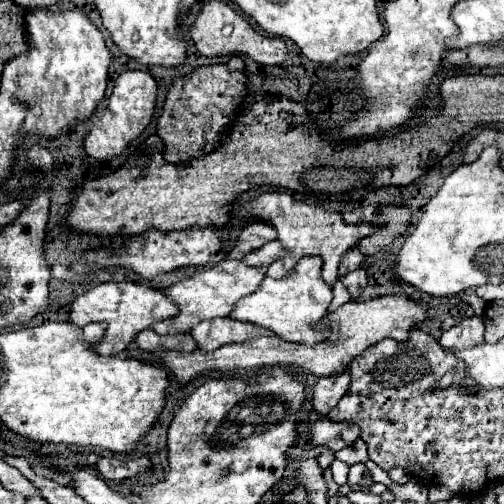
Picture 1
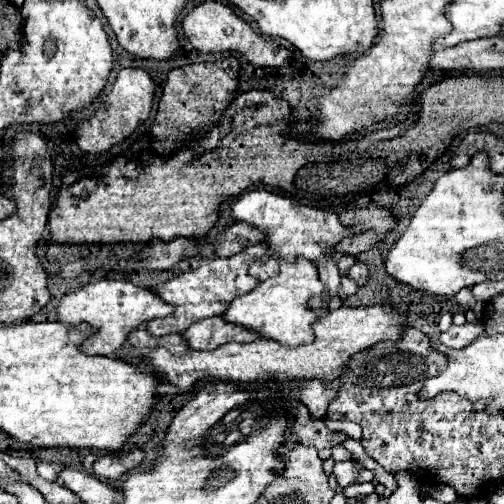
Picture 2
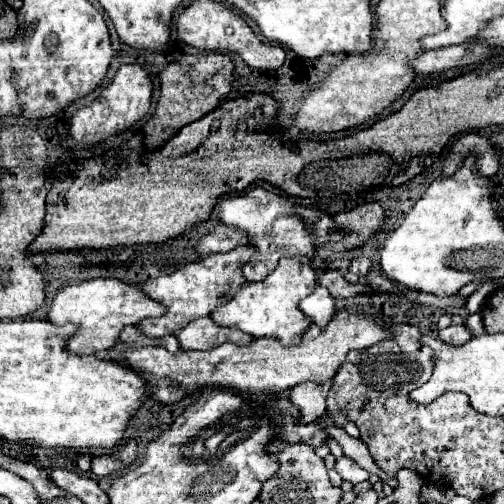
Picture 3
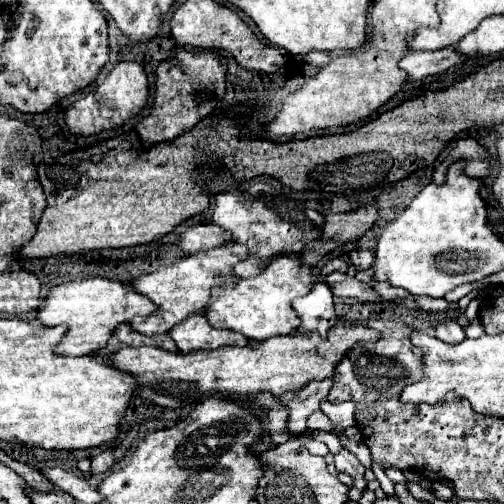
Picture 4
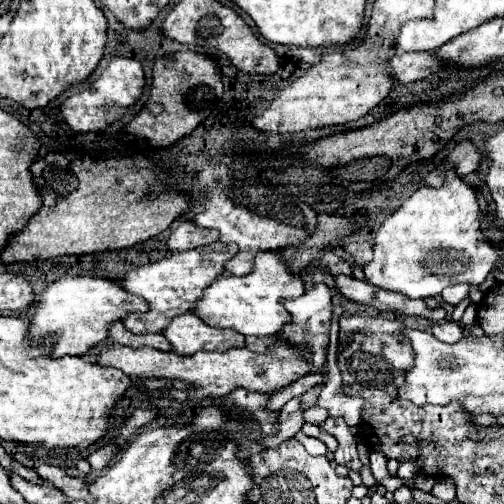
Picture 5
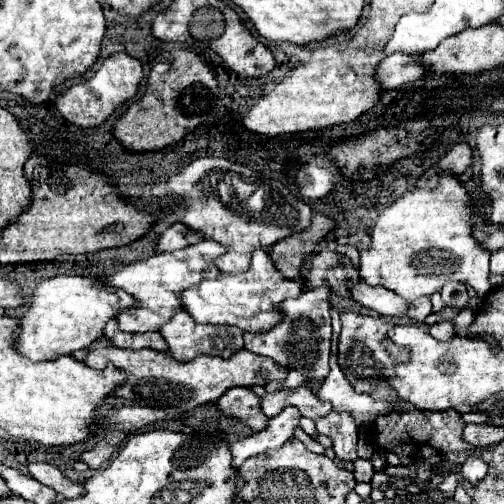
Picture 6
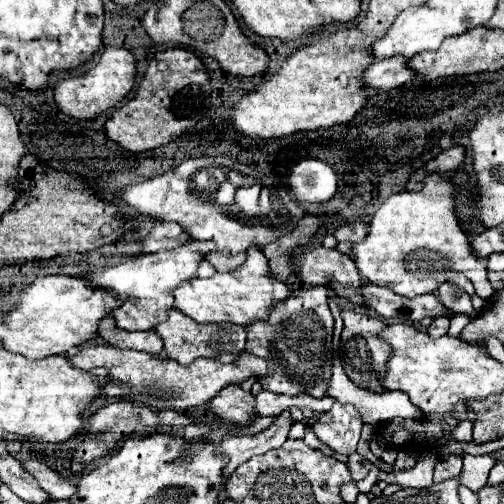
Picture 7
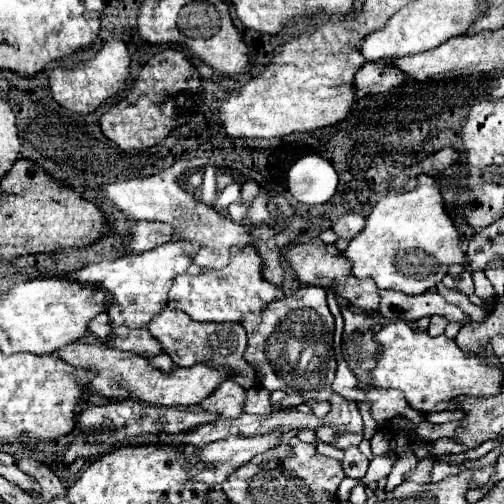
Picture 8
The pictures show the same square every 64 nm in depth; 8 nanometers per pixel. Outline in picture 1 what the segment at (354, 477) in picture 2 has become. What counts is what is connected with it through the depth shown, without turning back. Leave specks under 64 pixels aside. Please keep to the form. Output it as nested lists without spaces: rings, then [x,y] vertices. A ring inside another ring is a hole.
[[[332,462],[332,476],[334,476],[334,482],[344,486],[348,482],[348,464],[344,462]]]

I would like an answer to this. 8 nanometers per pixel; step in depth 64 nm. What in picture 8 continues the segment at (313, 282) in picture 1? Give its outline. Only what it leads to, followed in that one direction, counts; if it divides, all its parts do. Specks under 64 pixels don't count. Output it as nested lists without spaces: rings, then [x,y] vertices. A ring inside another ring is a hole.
[[[250,244],[244,248],[230,248],[230,260],[224,268],[206,270],[206,272],[186,272],[178,276],[172,284],[168,308],[186,312],[192,320],[198,322],[240,322],[244,312],[260,312],[264,304],[284,298],[282,290],[274,284],[268,284],[260,276],[260,256]]]

